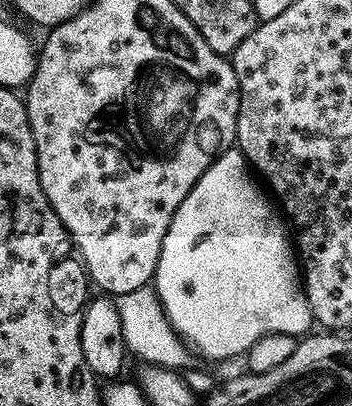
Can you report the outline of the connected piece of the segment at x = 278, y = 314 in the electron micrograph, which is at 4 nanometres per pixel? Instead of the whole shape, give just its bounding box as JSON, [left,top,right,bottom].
[153,150,312,358]

